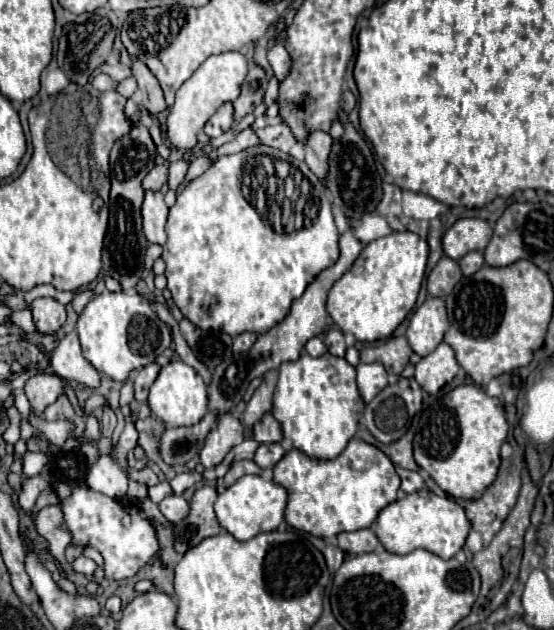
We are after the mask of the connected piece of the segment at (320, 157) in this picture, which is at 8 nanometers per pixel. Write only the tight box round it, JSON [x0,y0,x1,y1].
[304,132,332,182]

